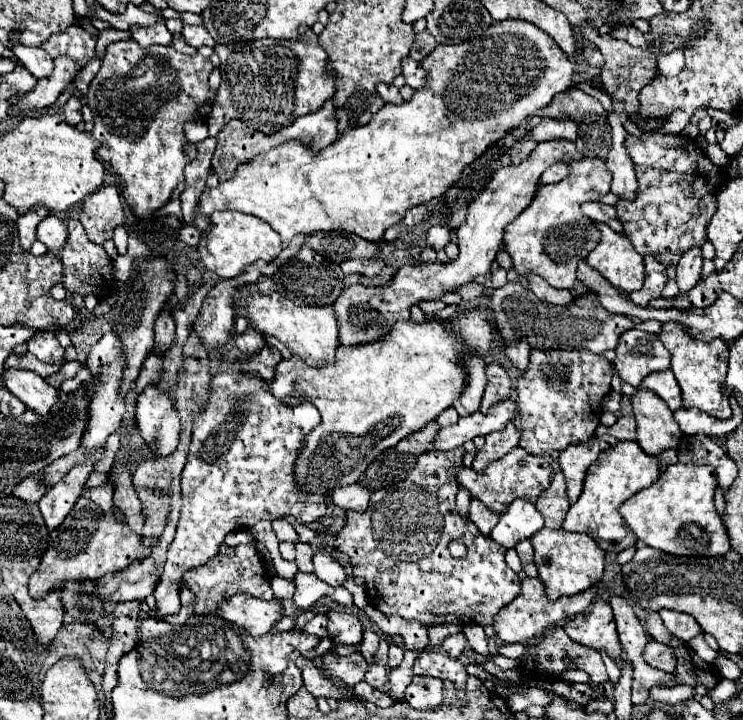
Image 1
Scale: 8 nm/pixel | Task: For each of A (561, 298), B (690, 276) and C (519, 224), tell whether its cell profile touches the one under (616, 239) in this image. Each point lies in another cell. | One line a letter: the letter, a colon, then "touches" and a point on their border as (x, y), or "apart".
A: apart
B: apart
C: touches (597, 242)

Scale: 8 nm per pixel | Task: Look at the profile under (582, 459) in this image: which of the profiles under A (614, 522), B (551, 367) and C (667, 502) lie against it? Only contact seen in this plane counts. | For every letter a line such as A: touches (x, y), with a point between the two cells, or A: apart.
A: touches (584, 479)
B: touches (578, 442)
C: apart

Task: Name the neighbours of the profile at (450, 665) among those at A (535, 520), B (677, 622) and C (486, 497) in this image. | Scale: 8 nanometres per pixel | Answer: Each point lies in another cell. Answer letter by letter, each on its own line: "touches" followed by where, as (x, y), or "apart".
A: apart
B: apart
C: apart

